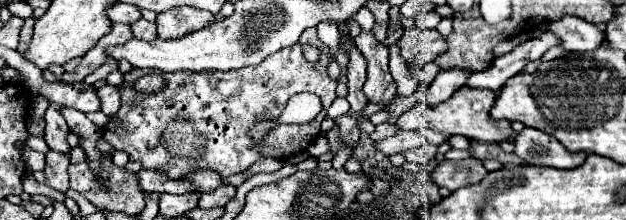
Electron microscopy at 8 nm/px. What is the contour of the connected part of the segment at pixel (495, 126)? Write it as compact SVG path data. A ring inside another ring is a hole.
M457 89L447 101L431 107L425 103L418 103L397 119L395 126L401 130L420 132L423 129L433 129L439 133L449 133L449 135L463 135L467 139L479 141L479 143L499 143L505 141L507 137L513 135L511 123L501 119L493 121L489 117L489 109L495 103L495 93L493 91L483 91L483 89Z

